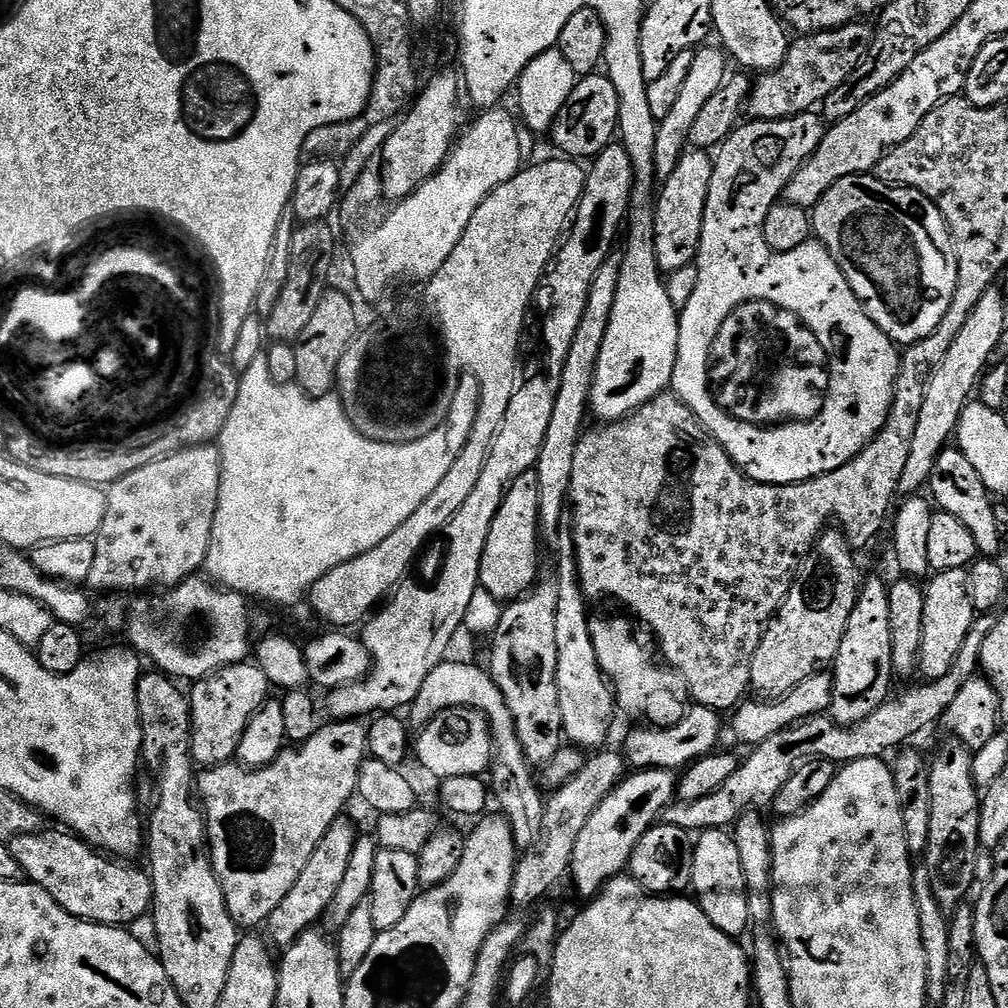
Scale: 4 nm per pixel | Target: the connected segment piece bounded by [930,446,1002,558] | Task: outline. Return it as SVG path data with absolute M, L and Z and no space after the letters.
M949 446L938 454L932 470L931 488L931 499L935 507L953 515L973 535L977 553L984 558L995 557L996 551L1002 548L1002 543L994 522L994 500L982 478L978 478L978 470L970 466L964 452L955 446Z

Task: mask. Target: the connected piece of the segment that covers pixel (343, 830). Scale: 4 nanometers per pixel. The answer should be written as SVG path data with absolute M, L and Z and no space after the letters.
M347 818L333 822L330 830L314 846L314 854L310 854L310 862L306 862L302 874L298 874L298 882L290 886L290 894L282 898L278 910L270 914L266 921L266 936L277 949L286 950L302 933L309 931L316 919L323 917L334 894L338 894L338 886L342 886L342 878L346 874L346 866L350 866L350 854L358 839L358 831Z

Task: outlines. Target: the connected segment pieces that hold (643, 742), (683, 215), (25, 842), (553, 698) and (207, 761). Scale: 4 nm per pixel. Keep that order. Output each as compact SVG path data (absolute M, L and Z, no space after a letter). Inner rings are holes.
M701 704L689 707L684 715L667 726L643 726L636 728L624 740L622 755L633 769L667 768L683 770L695 764L701 756L717 751L722 740L721 713ZM633 764L633 765L632 765Z
M688 150L674 166L674 174L659 185L654 203L654 254L661 273L671 274L693 263L702 238L706 194L712 177L714 160L707 151Z
M68 830L60 832L31 832L15 836L13 840L7 841L10 854L22 866L25 877L31 883L42 886L62 910L74 914L83 920L89 920L95 924L115 924L117 926L132 926L139 916L147 917L152 907L152 878L143 867L131 868L131 863L121 862L103 851L97 850L91 844L80 839L79 836Z
M551 583L542 584L505 607L508 609L501 614L500 621L496 624L496 633L492 636L492 666L490 665L491 676L505 696L506 706L513 715L525 758L532 766L543 766L552 761L554 754L560 752L562 747L564 730L556 685L556 590Z
M255 662L231 664L197 680L191 685L192 750L197 765L215 766L229 763L242 742L242 734L250 718L270 698L270 685L266 674Z

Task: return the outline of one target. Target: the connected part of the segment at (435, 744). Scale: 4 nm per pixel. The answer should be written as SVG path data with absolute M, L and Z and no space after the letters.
M448 708L419 729L417 736L420 737L414 740L414 756L435 778L449 780L459 776L480 776L489 771L492 761L491 731L488 721L475 708Z

